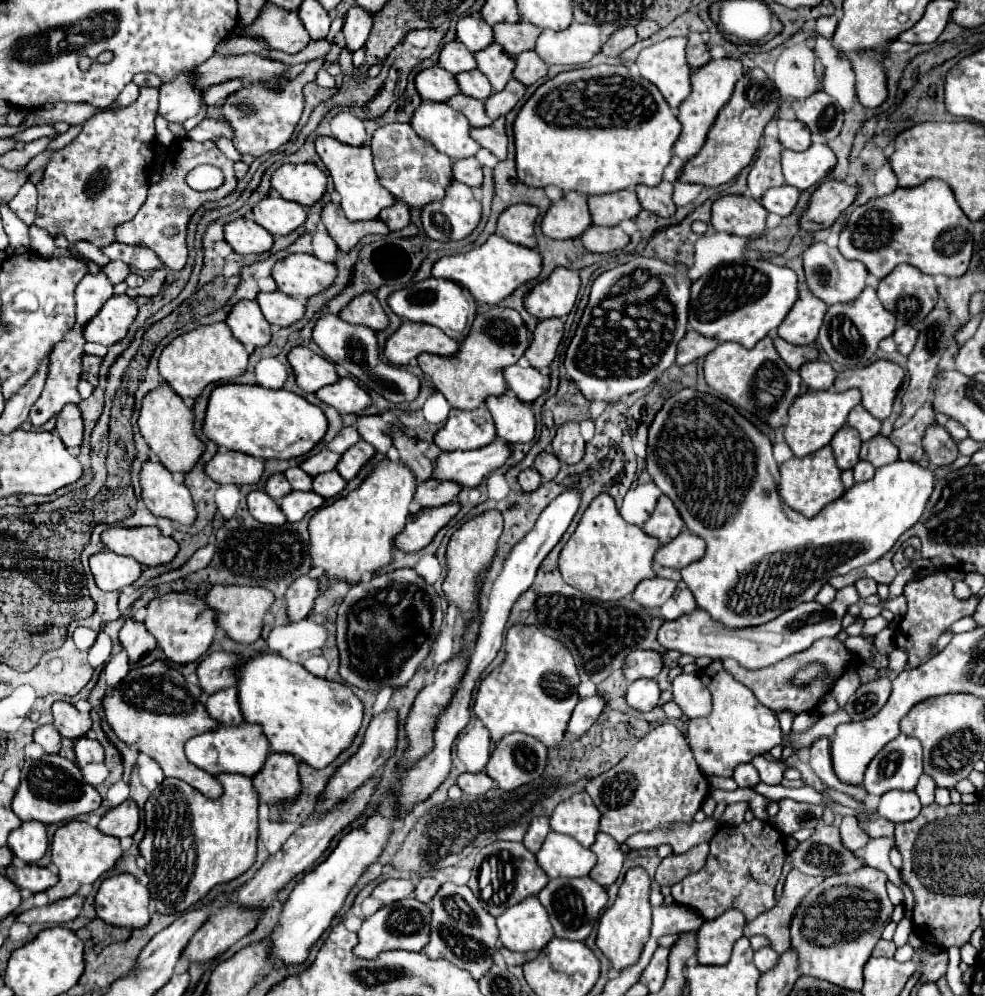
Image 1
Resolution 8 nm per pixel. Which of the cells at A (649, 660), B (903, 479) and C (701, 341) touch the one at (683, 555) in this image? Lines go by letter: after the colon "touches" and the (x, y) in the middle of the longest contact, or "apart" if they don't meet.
A: apart
B: touches (705, 547)
C: apart

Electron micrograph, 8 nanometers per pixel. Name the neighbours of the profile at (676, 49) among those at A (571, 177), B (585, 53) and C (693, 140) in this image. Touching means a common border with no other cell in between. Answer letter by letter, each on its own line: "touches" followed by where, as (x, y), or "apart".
A: touches (658, 90)
B: apart
C: touches (689, 92)

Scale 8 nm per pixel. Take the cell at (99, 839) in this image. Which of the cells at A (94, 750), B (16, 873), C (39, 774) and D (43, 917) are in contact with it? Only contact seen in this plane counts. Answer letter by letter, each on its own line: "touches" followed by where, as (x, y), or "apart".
A: apart
B: touches (54, 883)
C: touches (71, 820)
D: touches (62, 898)

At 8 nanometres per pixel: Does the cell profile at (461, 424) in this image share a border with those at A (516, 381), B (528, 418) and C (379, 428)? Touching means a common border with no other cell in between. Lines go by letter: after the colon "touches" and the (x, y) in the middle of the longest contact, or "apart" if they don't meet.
A: apart
B: touches (492, 418)
C: apart

